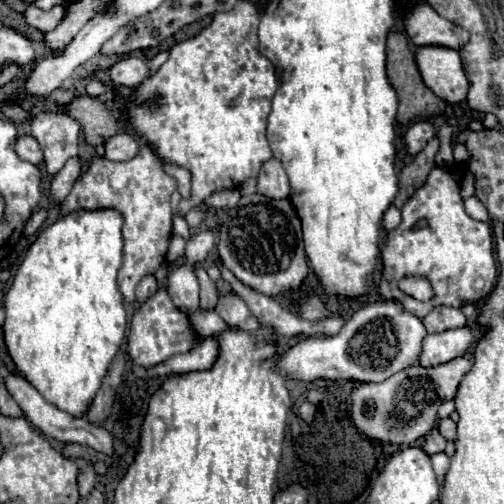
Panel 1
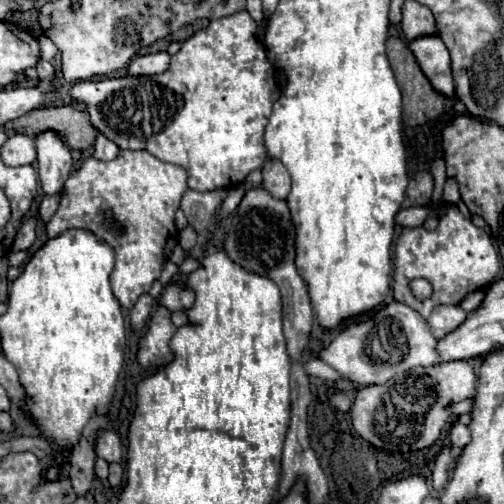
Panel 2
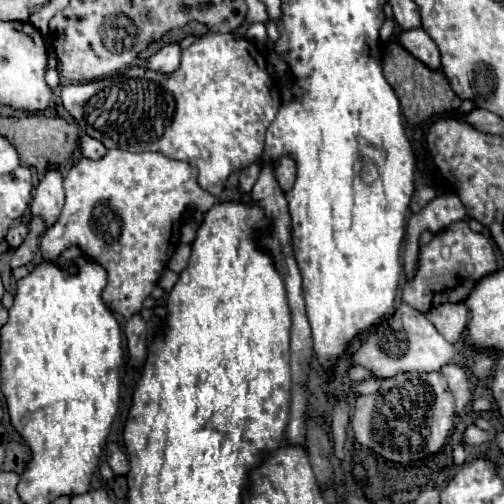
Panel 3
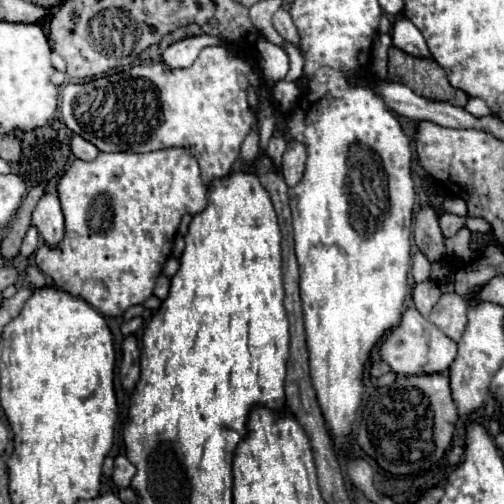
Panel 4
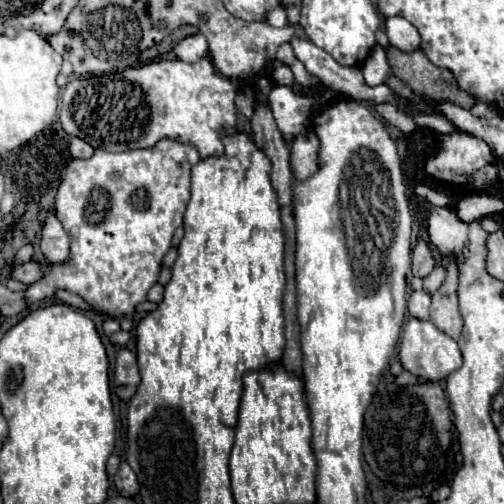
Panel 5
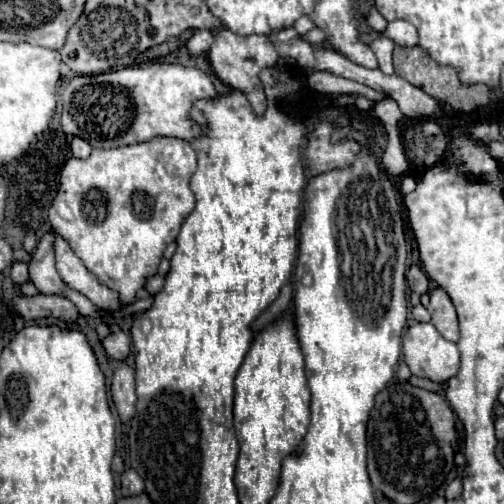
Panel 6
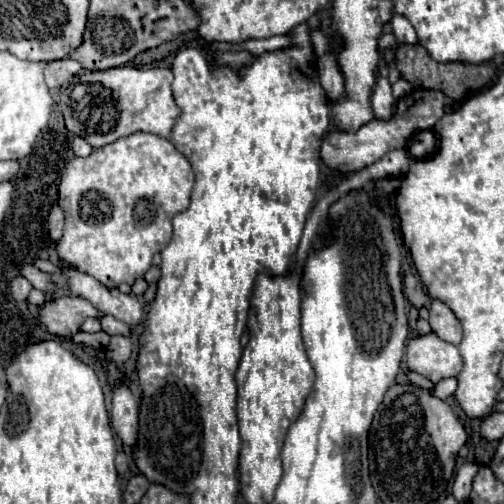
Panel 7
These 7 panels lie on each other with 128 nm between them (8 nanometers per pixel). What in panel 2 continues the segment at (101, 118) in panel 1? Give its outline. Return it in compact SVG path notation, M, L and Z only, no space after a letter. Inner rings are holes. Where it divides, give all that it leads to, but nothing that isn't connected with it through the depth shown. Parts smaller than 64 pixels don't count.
M60 106L60 108L36 108L18 120L12 120L4 126L6 130L16 130L20 134L36 136L44 132L44 128L56 128L56 132L64 132L64 140L72 150L86 150L94 146L96 128L90 124L90 116L86 110L76 106Z

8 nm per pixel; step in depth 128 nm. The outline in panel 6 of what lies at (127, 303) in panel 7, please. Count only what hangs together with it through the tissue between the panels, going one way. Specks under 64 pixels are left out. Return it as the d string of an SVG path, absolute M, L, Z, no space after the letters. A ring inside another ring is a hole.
M54 234L54 252L56 252L56 270L72 290L82 292L98 308L104 308L104 310L118 310L120 308L116 292L104 288L84 268L82 260L72 252L70 244L60 234Z

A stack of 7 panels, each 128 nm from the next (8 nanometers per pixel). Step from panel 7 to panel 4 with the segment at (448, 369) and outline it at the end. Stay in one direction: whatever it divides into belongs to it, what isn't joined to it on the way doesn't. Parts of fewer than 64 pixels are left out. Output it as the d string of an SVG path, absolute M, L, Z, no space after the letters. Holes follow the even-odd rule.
M408 304L408 308L402 314L402 320L396 328L384 334L378 356L382 362L390 366L392 372L396 374L428 374L428 372L446 372L450 364L454 362L458 354L456 342L448 340L432 322L428 322L414 304Z

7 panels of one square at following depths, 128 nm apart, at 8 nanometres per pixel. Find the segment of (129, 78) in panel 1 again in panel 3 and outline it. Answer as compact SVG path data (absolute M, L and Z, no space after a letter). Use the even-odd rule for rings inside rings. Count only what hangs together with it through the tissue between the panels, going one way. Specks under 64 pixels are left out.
M168 44L146 60L146 68L160 72L160 74L172 74L178 68L178 64L180 64L180 46L178 44Z

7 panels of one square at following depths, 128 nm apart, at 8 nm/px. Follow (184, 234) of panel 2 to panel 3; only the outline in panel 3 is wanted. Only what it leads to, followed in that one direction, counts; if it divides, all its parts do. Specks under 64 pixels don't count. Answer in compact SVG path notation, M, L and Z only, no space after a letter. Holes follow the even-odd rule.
M180 244L178 250L174 252L174 256L170 258L168 262L168 268L174 270L174 272L182 272L188 264L188 258L190 258L190 252L192 252L192 246L190 244Z

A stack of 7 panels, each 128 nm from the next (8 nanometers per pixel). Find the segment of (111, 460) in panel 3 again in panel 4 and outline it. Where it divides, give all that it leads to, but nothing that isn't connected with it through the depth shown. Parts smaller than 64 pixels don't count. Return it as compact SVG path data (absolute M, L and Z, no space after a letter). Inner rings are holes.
M116 456L114 458L114 476L112 476L112 480L118 488L128 488L134 474L136 474L136 468L128 462L126 456Z

